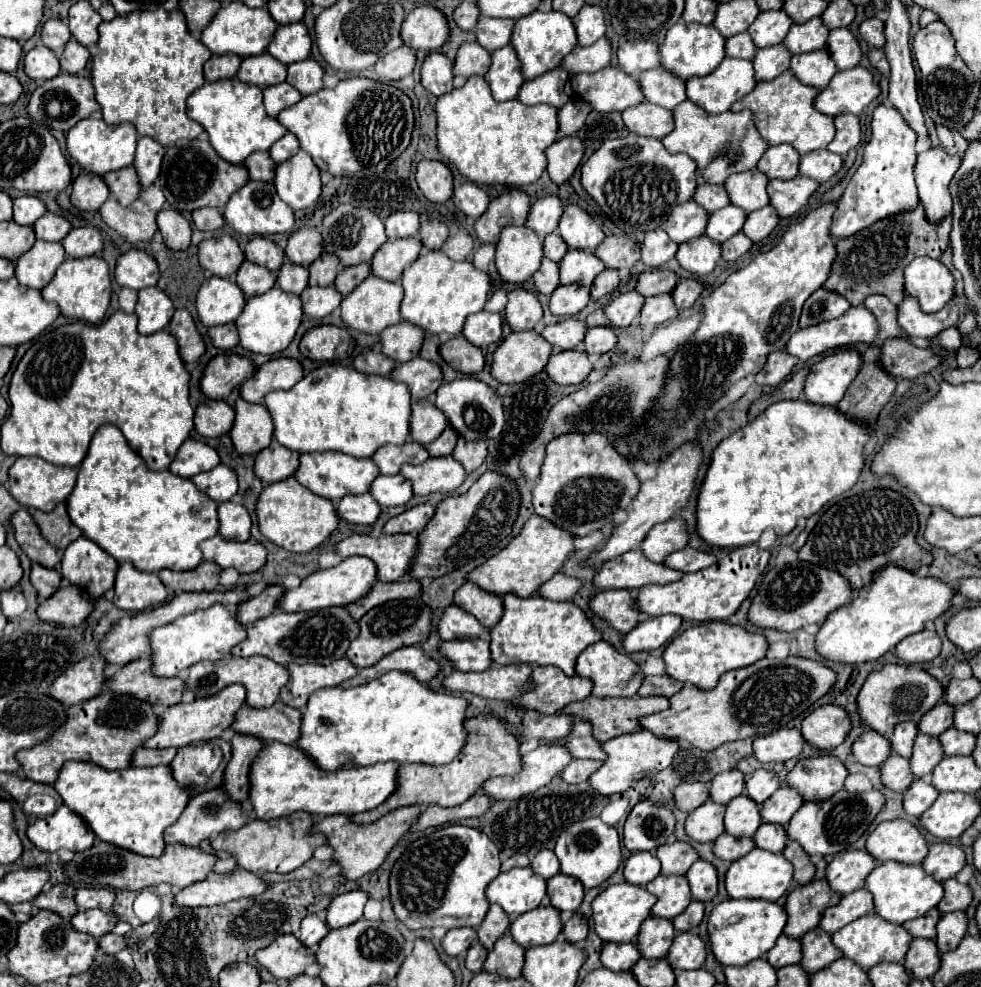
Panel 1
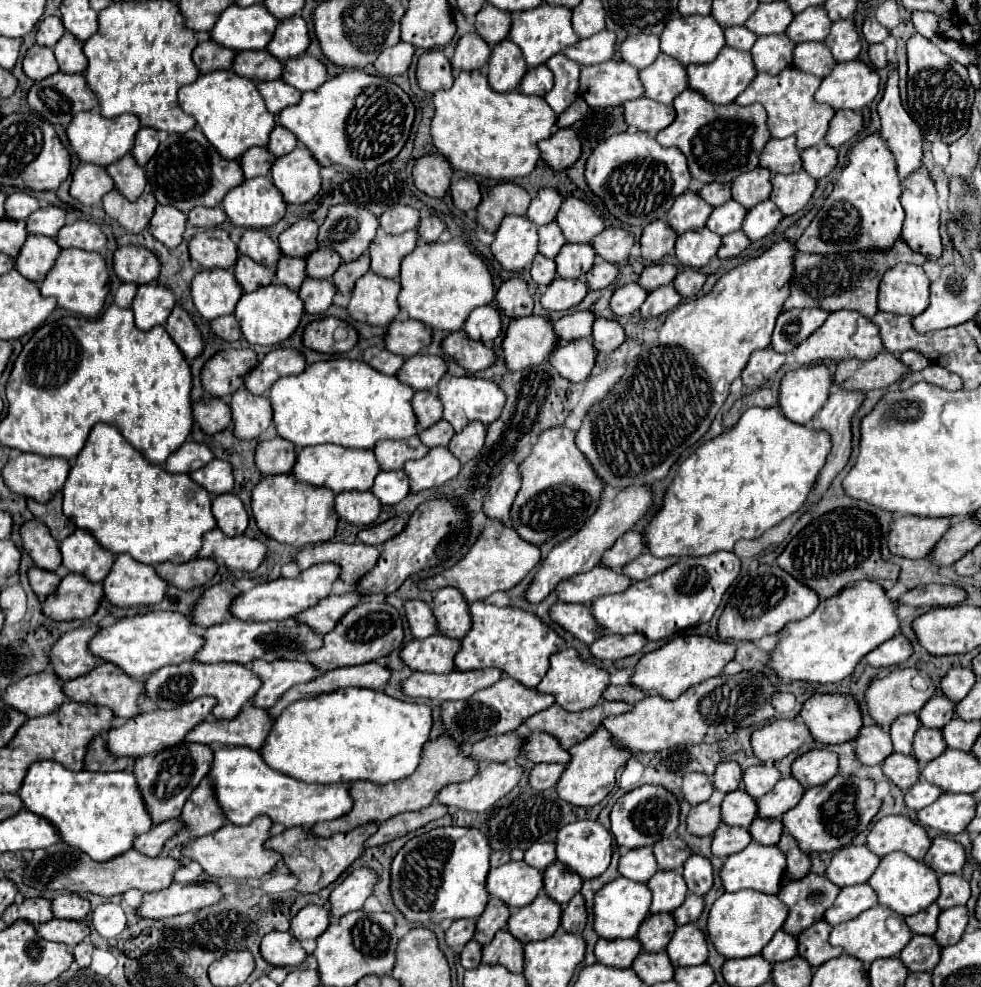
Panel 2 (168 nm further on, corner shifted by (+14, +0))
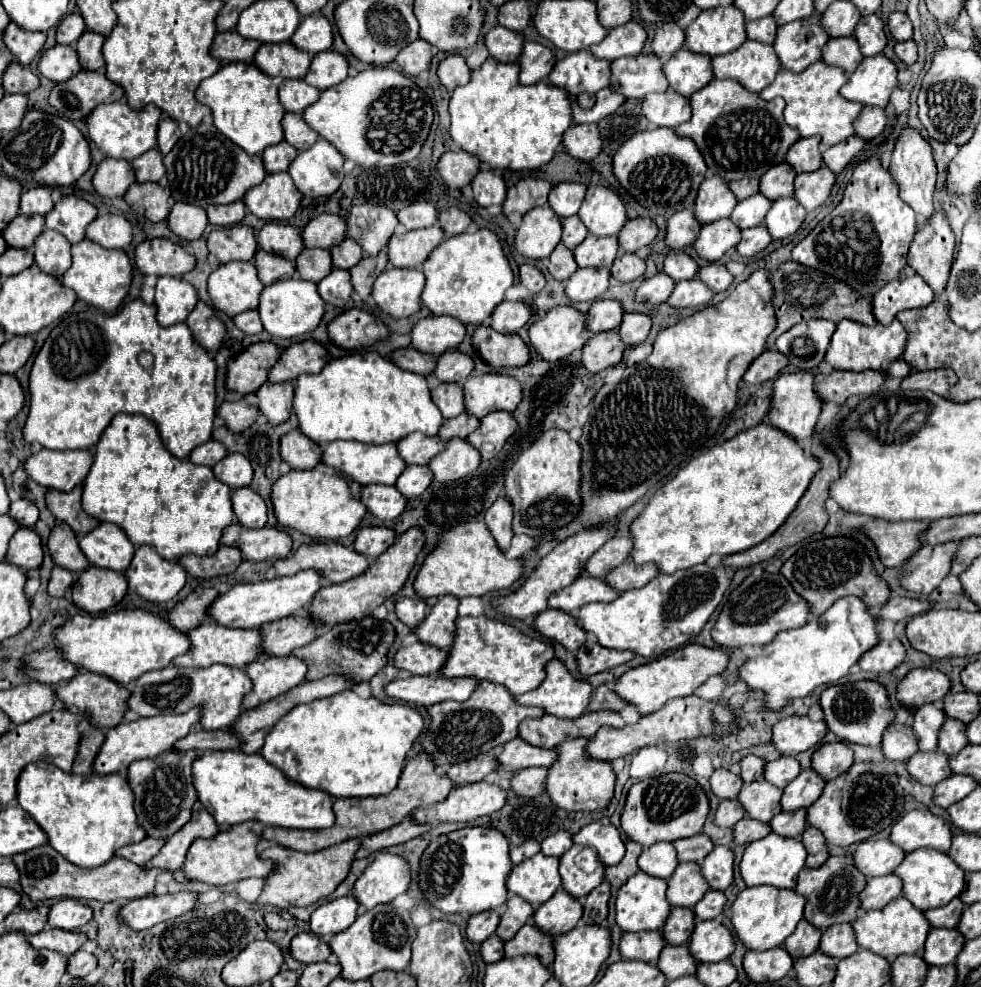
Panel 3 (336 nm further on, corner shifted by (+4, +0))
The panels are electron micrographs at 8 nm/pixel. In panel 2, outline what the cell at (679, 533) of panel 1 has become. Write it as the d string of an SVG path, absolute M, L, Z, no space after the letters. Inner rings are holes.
M630 530L630 532L626 532L626 534L622 534L622 536L614 542L614 546L602 554L600 564L602 564L602 566L608 566L608 568L612 568L612 570L618 570L618 568L622 568L624 564L628 564L630 560L636 560L638 554L642 554L644 550L646 550L646 546L644 546L642 534Z

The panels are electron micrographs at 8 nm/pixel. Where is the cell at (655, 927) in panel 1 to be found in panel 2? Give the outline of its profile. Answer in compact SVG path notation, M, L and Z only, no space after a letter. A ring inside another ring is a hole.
M662 912L662 914L648 916L640 926L636 938L642 942L642 948L646 952L660 952L670 942L674 930L676 930L674 916L670 912Z

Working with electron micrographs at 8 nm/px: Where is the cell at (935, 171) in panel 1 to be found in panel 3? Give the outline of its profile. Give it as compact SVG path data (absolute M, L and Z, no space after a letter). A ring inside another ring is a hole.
M940 208L916 226L916 236L908 252L908 264L932 286L936 294L944 292L954 246L954 232Z

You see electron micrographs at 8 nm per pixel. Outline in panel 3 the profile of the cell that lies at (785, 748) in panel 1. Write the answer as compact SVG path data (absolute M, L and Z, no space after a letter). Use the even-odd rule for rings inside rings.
M788 716L782 718L772 728L772 744L782 756L796 756L812 746L816 746L828 728L824 720L812 722L808 716Z

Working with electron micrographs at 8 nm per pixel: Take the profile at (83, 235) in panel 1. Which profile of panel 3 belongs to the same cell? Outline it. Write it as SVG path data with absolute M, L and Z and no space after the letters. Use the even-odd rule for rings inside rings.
M102 214L88 228L86 238L102 248L126 248L132 240L130 224L118 214Z

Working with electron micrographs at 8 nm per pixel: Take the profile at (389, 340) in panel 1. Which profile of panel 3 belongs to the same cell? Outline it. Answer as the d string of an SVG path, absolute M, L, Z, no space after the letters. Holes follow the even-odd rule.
M426 316L412 328L412 346L424 354L440 356L444 350L456 348L466 334L464 324L448 316Z

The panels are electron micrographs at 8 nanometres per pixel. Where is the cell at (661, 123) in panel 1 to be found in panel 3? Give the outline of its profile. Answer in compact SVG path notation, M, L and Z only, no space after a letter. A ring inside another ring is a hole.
M664 92L664 94L648 94L642 100L642 114L654 126L676 128L690 118L692 110L688 98L676 96L674 92Z

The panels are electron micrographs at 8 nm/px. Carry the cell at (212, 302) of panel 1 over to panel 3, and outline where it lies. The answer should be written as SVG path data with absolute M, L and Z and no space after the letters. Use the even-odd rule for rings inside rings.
M252 262L220 264L208 278L208 294L214 308L230 318L254 310L262 288Z

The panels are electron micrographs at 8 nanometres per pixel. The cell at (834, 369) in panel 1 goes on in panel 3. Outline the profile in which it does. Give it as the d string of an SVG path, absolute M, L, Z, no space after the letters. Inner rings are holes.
M794 372L794 374L780 374L778 380L774 382L774 392L772 392L772 410L768 414L768 420L772 426L788 432L796 440L810 438L814 432L814 426L818 422L820 410L822 410L822 398L816 396L814 392L814 374L812 372Z

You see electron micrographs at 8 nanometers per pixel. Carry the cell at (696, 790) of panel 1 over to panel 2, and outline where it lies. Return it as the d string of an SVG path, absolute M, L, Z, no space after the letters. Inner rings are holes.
M694 772L690 776L684 776L684 782L682 782L682 792L684 792L684 798L694 806L694 804L700 804L700 802L706 802L710 798L714 790L714 784L712 780L706 776L706 774L700 774L700 772Z

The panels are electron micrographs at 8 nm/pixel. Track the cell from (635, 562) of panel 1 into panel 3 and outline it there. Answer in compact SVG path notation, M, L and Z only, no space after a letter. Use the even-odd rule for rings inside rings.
M582 574L570 586L554 592L548 598L548 606L564 612L572 612L588 602L608 602L608 600L616 600L616 596L618 590L612 588L606 580Z

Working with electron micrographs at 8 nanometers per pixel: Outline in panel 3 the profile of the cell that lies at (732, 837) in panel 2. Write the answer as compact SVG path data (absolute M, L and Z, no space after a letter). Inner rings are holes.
M742 818L740 822L736 822L736 826L732 830L734 830L734 844L738 844L738 846L746 846L746 844L770 834L768 824L752 820L752 818Z

